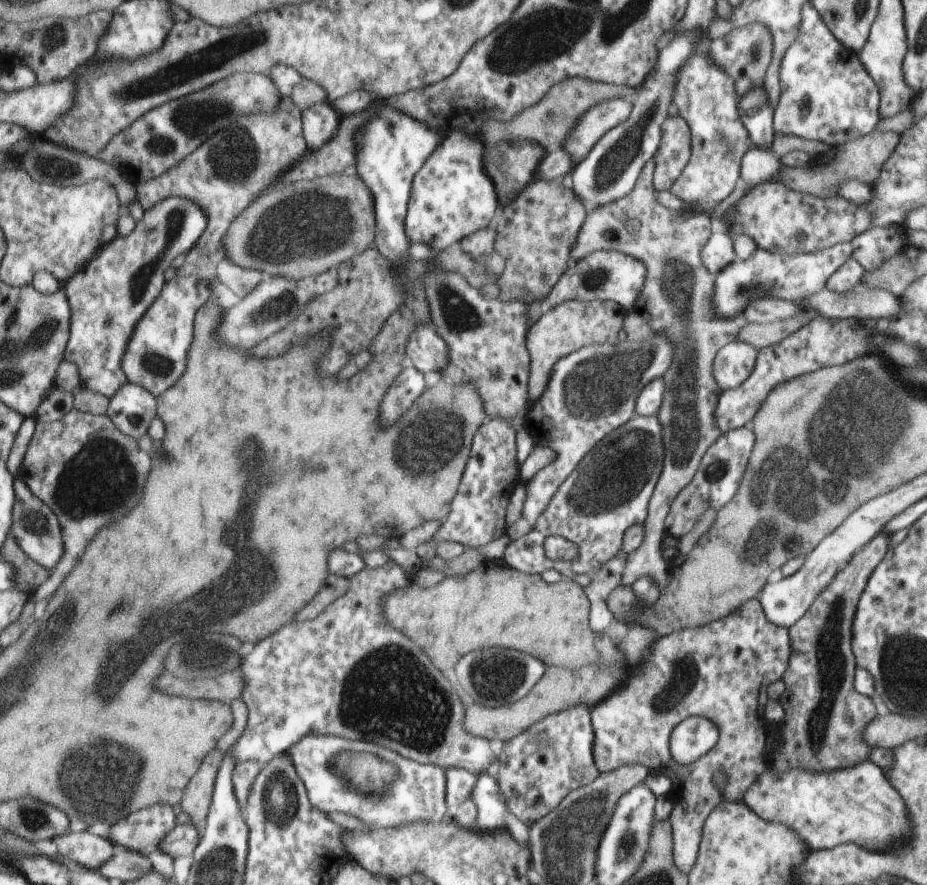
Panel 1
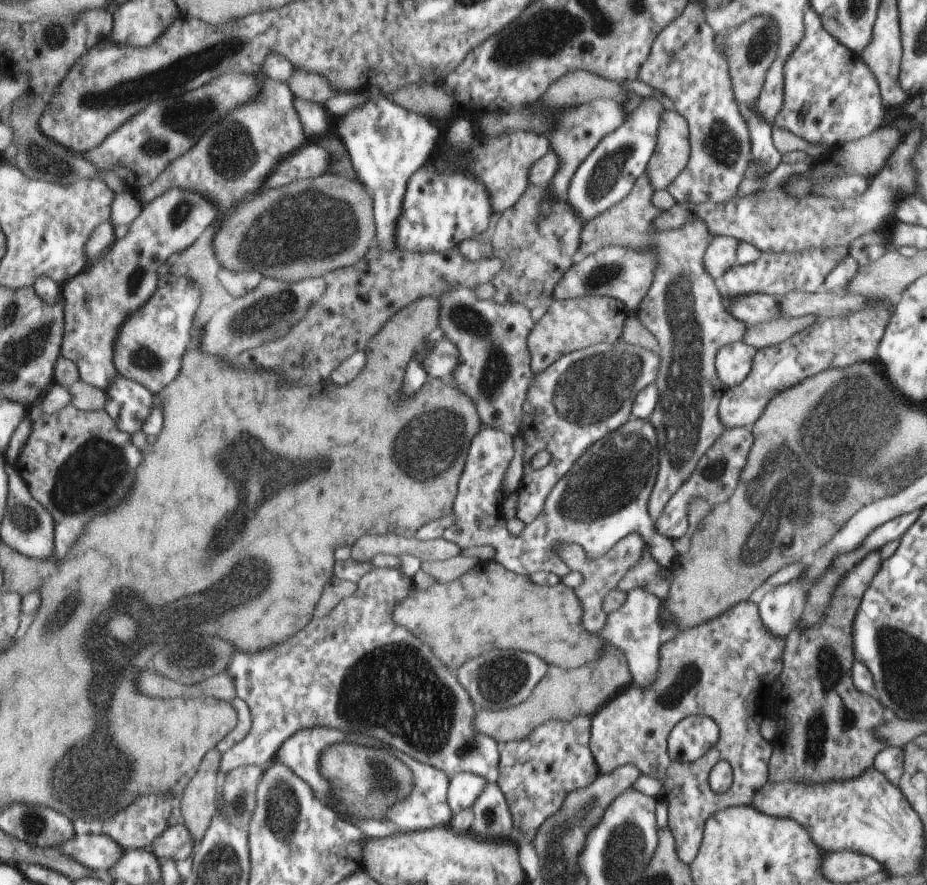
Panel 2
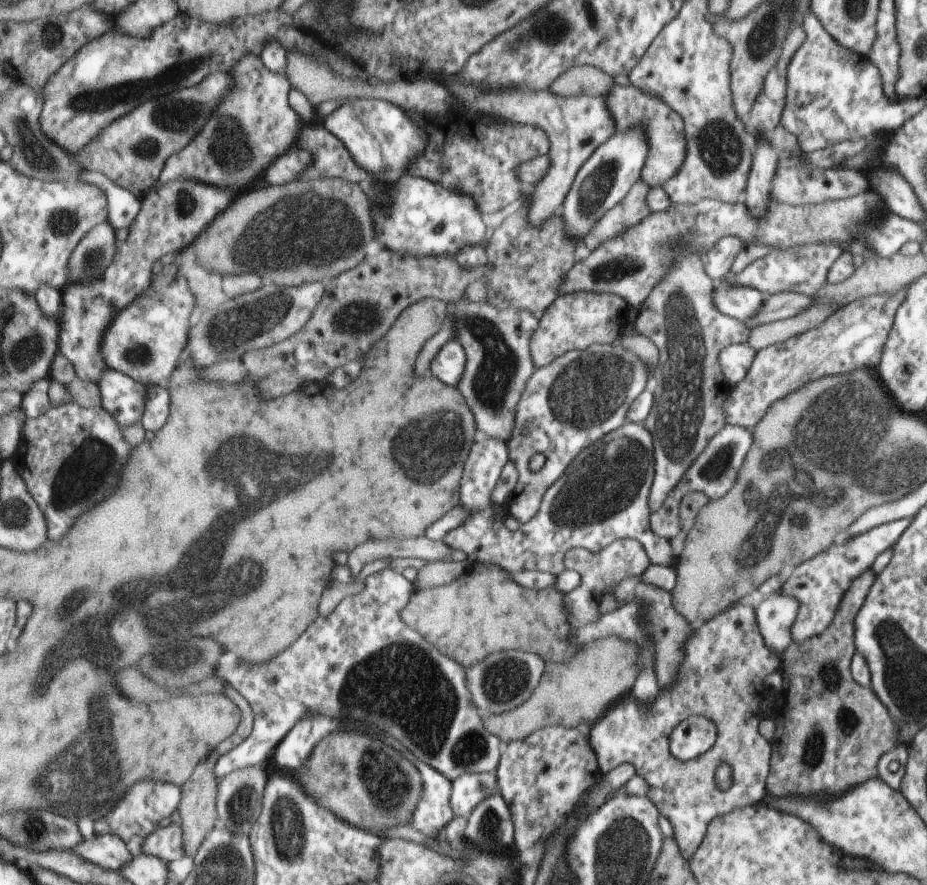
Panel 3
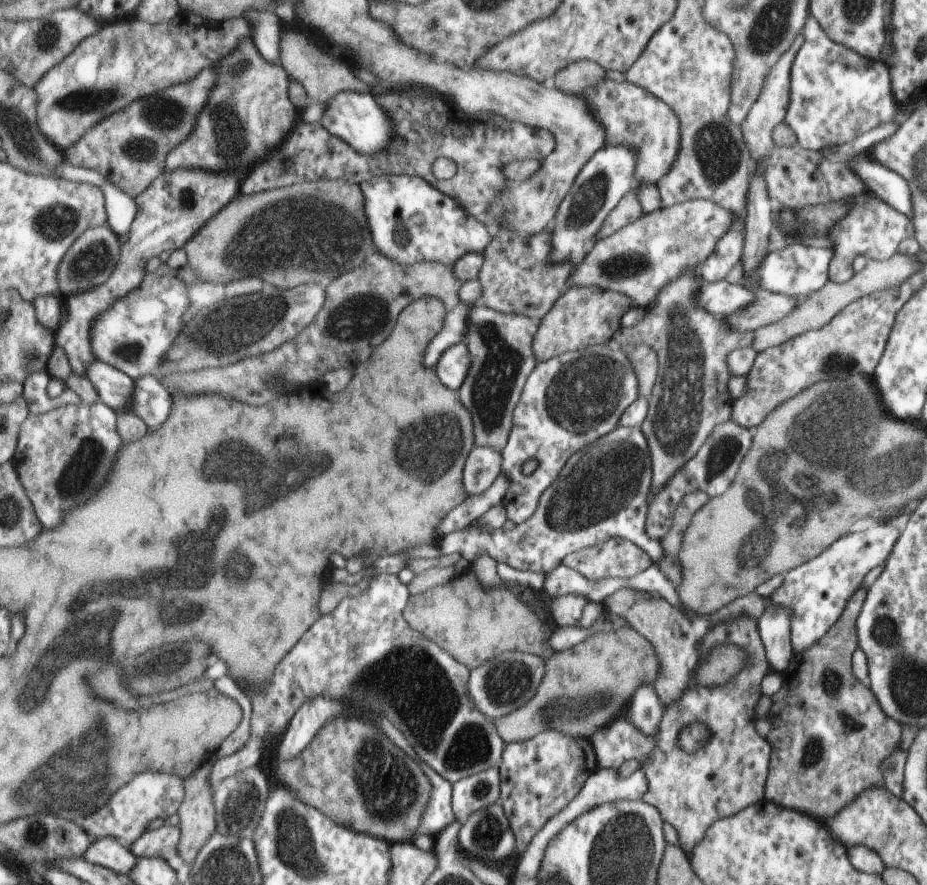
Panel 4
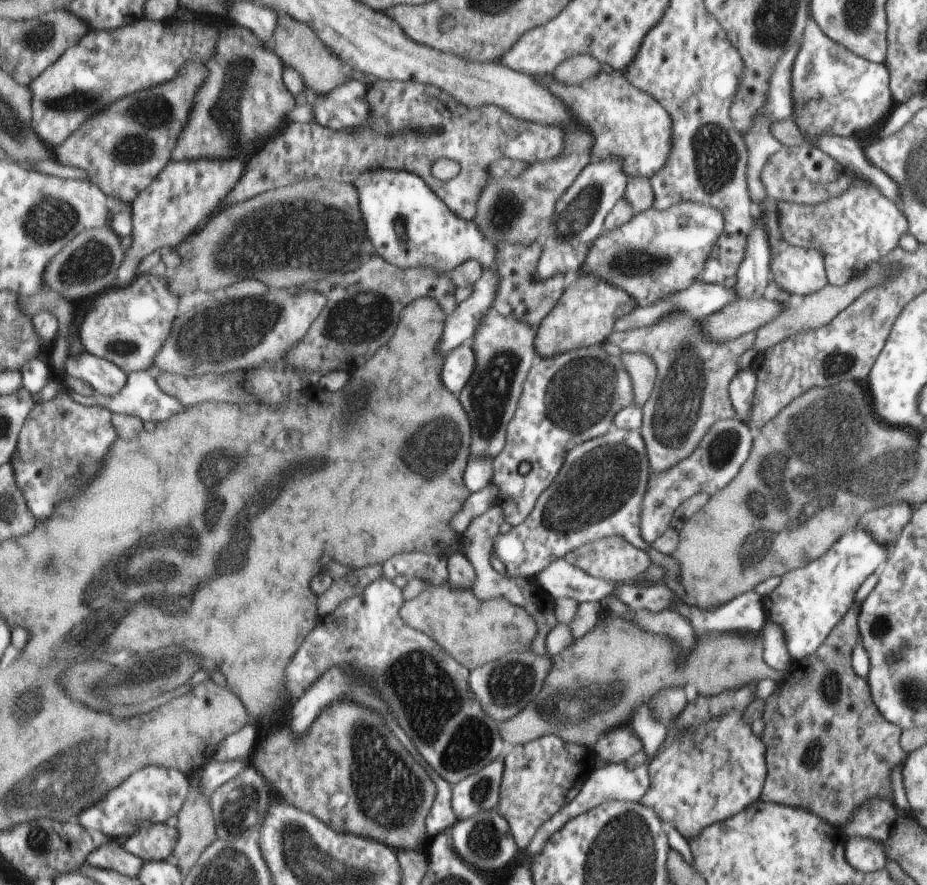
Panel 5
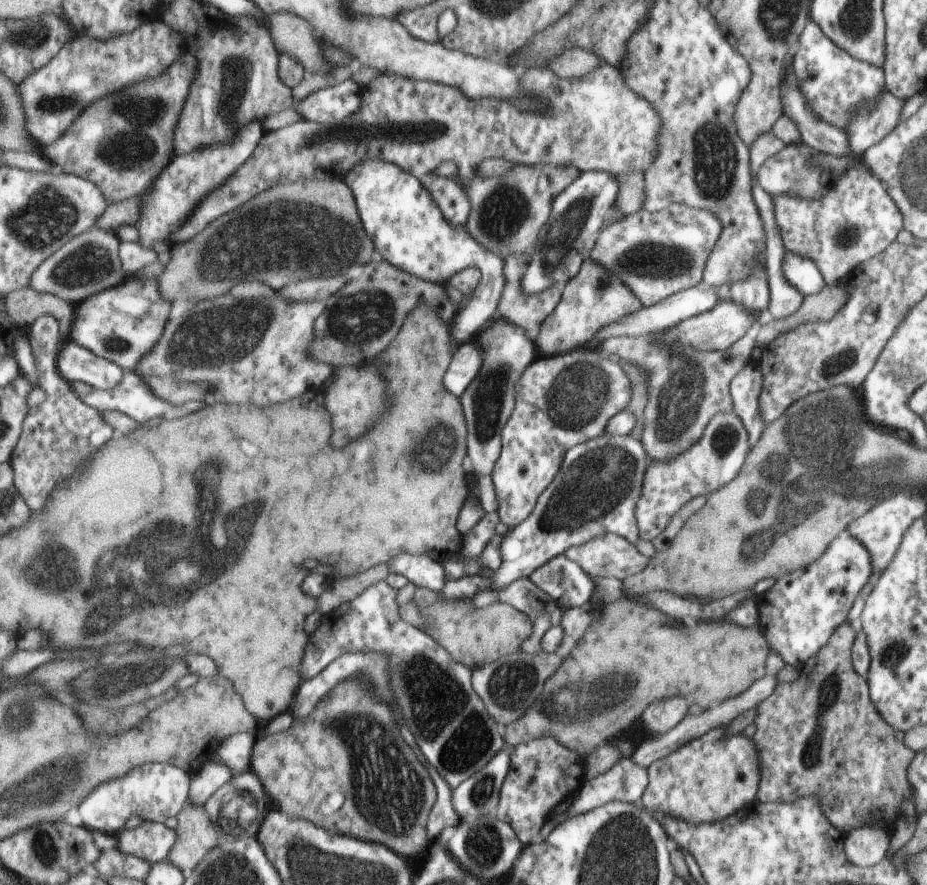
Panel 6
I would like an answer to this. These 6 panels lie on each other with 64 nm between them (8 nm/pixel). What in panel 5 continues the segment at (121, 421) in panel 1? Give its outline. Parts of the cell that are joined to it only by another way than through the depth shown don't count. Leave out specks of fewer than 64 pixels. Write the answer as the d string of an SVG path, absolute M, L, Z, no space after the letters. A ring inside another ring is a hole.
M71 350L69 356L65 359L66 372L64 378L73 377L76 379L83 379L88 382L97 393L101 393L107 396L115 396L119 392L123 392L123 387L127 384L128 375L118 364L111 362L110 360L98 357L97 355L91 354L89 351L83 351L78 355L71 355Z

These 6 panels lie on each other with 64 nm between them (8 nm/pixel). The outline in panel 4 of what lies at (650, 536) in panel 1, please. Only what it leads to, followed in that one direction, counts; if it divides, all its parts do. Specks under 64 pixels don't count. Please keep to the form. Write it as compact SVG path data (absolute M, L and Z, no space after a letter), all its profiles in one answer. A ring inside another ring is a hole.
M636 188L629 190L629 192L623 197L616 208L608 213L608 216L604 218L603 228L599 230L599 234L595 237L593 242L601 237L609 236L616 232L617 229L623 228L625 225L631 224L637 220L641 214L644 214L643 208L639 204L639 198L637 198ZM699 270L686 271L676 281L665 285L647 308L648 314L631 328L623 328L613 338L623 344L646 344L655 354L658 362L656 381L647 398L645 418L639 426L648 442L648 450L653 450L653 495L659 493L665 484L675 476L675 472L695 456L701 445L717 425L723 424L732 414L731 398L728 385L731 375L728 372L726 358L735 349L748 347L753 340L752 332L739 333L728 326L728 320L721 316L709 314L699 307L694 294L704 280L699 278ZM619 589L612 595L607 595L602 600L601 606L607 613L624 619L629 627L635 629L640 635L644 635L652 643L653 648L656 650L657 660L660 662L660 677L656 678L656 681L652 684L652 689L659 699L663 710L681 699L681 694L685 690L685 682L689 678L689 670L693 670L698 662L698 652L697 648L695 648L697 640L695 640L695 634L691 630L691 623L689 622L691 618L683 618L683 614L679 610L674 609L664 598L657 596L657 594L654 594L654 598L647 598L643 593L633 589Z

